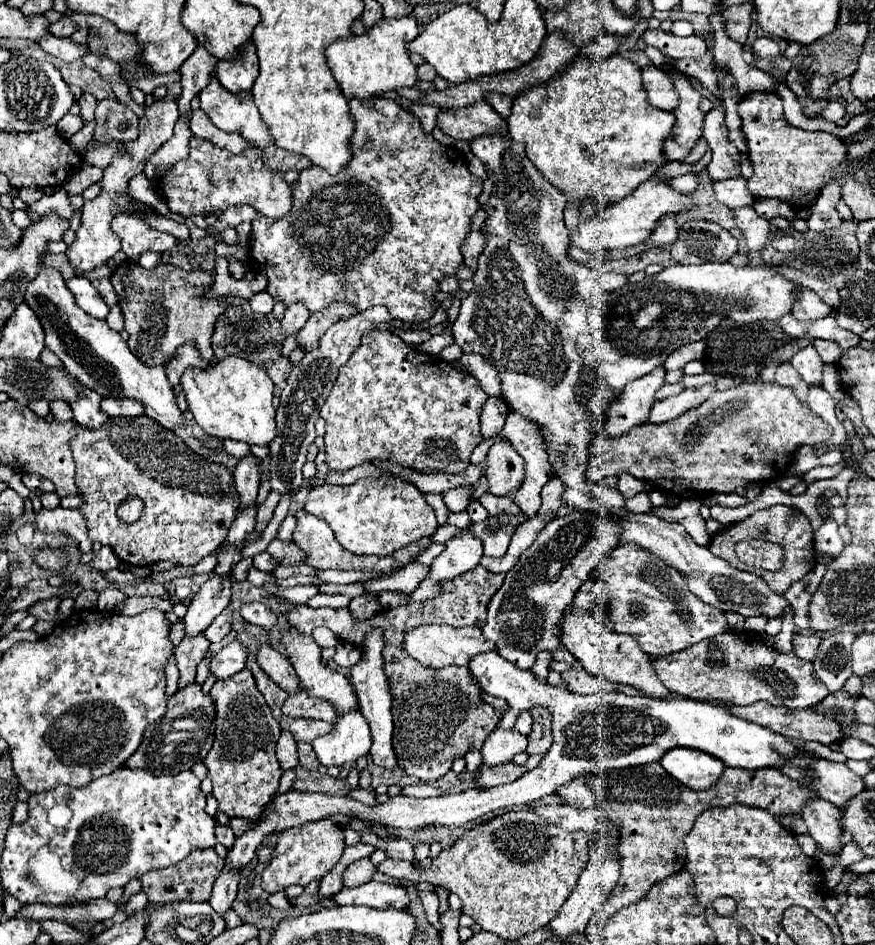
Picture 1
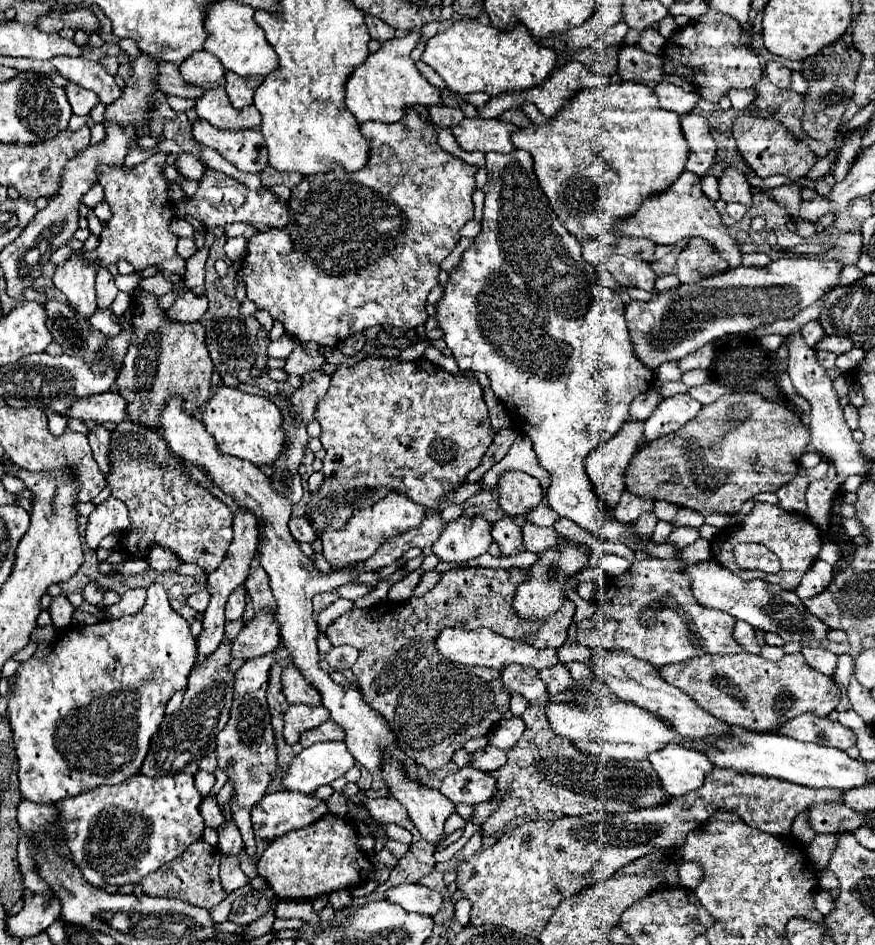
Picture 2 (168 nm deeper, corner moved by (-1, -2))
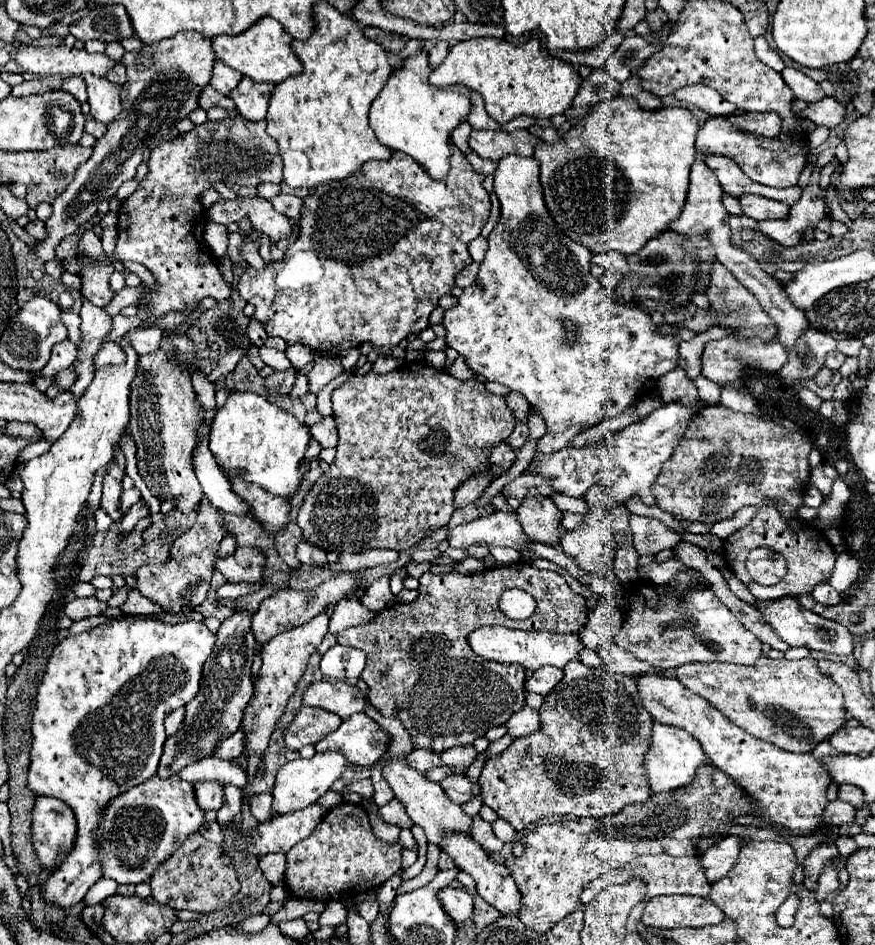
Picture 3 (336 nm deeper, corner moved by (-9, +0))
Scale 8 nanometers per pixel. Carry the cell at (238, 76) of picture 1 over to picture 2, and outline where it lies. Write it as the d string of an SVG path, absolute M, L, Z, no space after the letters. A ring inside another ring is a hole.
M227 73L225 91L235 109L245 109L253 103L255 89L263 83L263 77L239 77L235 73Z

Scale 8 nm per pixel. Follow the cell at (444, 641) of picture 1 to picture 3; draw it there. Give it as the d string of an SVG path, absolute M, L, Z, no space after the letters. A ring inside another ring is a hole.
M479 627L467 637L469 647L473 653L477 653L483 659L497 661L497 663L517 663L523 669L537 671L543 665L553 665L563 669L567 661L579 659L579 649L581 641L579 635L559 635L559 633L549 633L549 631L517 631L517 629L507 629L507 627Z

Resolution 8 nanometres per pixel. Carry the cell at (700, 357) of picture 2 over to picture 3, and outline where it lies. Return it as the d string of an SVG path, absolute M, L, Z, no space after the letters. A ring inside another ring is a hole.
M727 337L721 341L709 341L705 345L701 355L701 373L715 383L725 383L725 381L735 381L745 367L755 367L761 371L779 371L785 361L787 361L787 351L777 339L761 341L761 337L757 339L753 337L753 341L741 341L739 337Z

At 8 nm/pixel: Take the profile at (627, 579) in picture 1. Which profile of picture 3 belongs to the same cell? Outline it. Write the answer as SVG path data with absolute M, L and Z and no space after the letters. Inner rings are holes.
M695 569L679 571L669 585L631 589L625 621L615 635L619 647L657 669L677 669L695 661L727 661L753 665L763 655L763 643L695 577Z

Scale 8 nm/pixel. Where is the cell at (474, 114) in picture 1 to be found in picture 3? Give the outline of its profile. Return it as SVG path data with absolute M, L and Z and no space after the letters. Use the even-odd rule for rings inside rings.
M481 129L481 131L471 131L469 147L483 159L499 161L509 153L531 157L535 141L527 129L519 129L513 133L501 131L501 129L497 131Z

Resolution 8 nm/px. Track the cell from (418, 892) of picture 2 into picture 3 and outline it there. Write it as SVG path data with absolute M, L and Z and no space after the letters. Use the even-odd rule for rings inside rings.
M445 887L439 891L437 899L441 901L445 913L449 913L453 917L453 921L467 921L473 913L473 899L465 889L453 889L453 887Z

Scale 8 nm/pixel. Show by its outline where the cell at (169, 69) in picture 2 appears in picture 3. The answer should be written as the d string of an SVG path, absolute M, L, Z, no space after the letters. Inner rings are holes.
M207 85L207 87L201 91L201 97L199 97L199 107L209 109L211 105L219 105L219 107L225 107L225 109L233 109L233 111L235 111L235 105L233 105L233 101L231 101L227 95L217 93L211 85Z

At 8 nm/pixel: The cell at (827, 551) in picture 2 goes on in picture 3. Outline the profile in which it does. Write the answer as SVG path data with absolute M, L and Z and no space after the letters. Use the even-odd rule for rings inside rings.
M837 553L837 561L833 567L833 573L829 577L829 583L837 591L845 591L859 575L859 563L849 553Z

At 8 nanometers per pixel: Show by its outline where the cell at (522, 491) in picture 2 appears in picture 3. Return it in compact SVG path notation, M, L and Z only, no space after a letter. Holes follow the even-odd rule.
M527 495L517 509L517 519L531 541L541 541L547 545L559 543L561 511L551 497Z

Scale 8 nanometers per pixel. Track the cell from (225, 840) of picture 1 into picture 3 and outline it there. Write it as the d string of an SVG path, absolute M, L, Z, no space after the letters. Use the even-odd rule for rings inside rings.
M195 783L195 797L203 811L217 811L223 805L223 787L219 783Z

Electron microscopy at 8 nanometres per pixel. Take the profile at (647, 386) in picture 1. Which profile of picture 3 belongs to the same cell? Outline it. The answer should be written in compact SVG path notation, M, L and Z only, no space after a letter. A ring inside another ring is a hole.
M593 485L593 489L589 489L589 493L585 495L585 501L589 505L589 513L577 529L563 533L563 537L561 537L563 551L567 555L575 557L579 561L581 569L595 573L595 575L611 575L613 577L613 555L615 555L617 541L615 541L615 535L605 525L605 517L609 515L613 501L609 501L609 497L605 497L605 493L601 493L601 489L597 489L597 485Z

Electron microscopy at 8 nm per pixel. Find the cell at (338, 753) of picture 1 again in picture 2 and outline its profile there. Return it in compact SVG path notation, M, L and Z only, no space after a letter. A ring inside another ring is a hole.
M317 743L295 755L291 765L285 769L285 775L281 777L281 787L285 791L299 791L303 795L311 795L319 785L329 785L337 777L343 777L353 765L355 759L353 755L349 755L345 743Z

